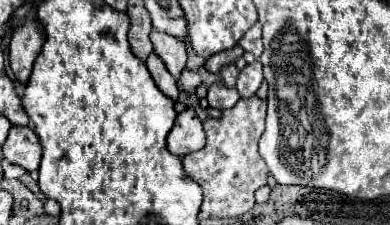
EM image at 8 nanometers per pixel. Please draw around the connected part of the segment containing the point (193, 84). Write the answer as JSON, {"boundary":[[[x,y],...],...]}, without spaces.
{"boundary":[[[185,69],[181,73],[181,79],[179,79],[179,85],[181,85],[181,91],[187,93],[187,95],[193,95],[195,89],[201,85],[201,77],[195,73],[195,71],[189,71]]]}

